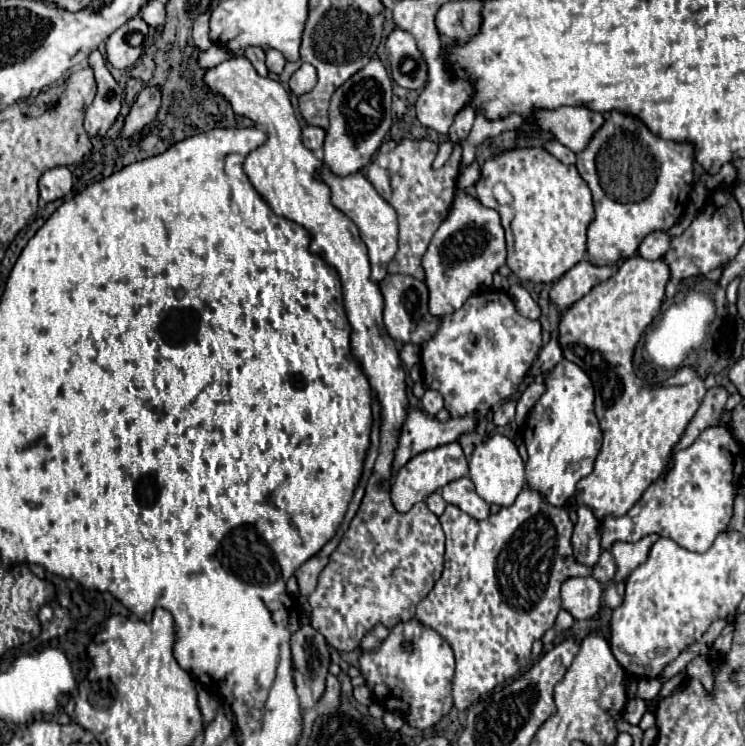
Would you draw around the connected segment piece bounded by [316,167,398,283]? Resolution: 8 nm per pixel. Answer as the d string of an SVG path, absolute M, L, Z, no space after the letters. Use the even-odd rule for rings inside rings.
M320 167L316 171L316 179L324 181L330 187L330 191L332 191L332 205L336 209L340 209L342 213L346 213L346 217L350 217L356 223L356 227L360 231L360 239L364 241L364 245L368 249L368 259L370 259L370 267L372 267L370 279L374 283L380 283L386 277L388 263L396 255L396 241L398 241L396 211L376 193L372 183L362 173L352 173L352 175L340 177L340 175L332 173L330 169Z

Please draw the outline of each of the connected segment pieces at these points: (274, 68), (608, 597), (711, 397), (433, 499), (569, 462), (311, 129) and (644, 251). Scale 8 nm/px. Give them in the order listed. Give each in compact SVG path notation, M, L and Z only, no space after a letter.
M270 49L268 53L266 53L266 67L268 67L268 71L272 71L272 73L276 73L276 75L280 75L282 73L282 69L284 69L284 57L282 57L282 53L280 51L274 51L274 49Z
M608 581L604 585L604 605L614 609L622 603L622 595L624 595L624 583L616 583L616 581Z
M714 387L714 389L708 389L700 409L696 411L694 419L690 421L686 433L682 435L682 439L678 441L678 445L674 449L684 449L688 445L692 445L692 441L696 441L696 437L712 427L714 423L720 423L722 419L722 411L724 411L724 405L726 405L726 399L728 399L728 393L722 389L722 387Z
M436 491L436 493L432 493L428 499L426 499L426 505L428 505L428 509L434 513L434 515L442 515L444 513L444 507L446 507L446 501L442 499L442 495L440 495L440 491Z
M562 359L544 379L546 393L532 407L526 429L524 445L528 449L526 485L538 491L542 501L564 507L576 495L576 485L582 477L592 473L596 453L600 451L602 431L594 415L594 387L590 377L574 363Z
M306 125L306 127L302 129L302 143L304 143L310 151L316 151L316 149L322 147L324 135L326 135L324 129L314 127L314 125Z
M666 231L650 233L638 247L638 255L644 259L662 259L664 253L670 249L670 235Z

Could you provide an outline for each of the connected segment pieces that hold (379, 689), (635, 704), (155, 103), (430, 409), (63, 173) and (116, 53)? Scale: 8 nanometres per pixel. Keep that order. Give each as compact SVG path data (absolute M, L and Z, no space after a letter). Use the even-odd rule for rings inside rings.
M414 617L392 627L388 637L380 643L380 647L372 651L360 649L358 657L358 669L362 677L366 677L366 685L374 693L376 701L386 711L400 713L404 721L416 729L430 729L450 713L454 705L452 701L454 667L456 661L452 647L444 641L444 637L440 637L440 633L416 621ZM404 639L414 641L414 651L406 653L402 649Z
M640 698L631 699L624 712L624 719L633 726L639 725L643 715L647 710L647 704Z
M146 87L142 89L142 93L138 95L136 103L132 105L128 117L124 119L124 125L118 133L120 139L128 139L134 133L138 133L144 125L152 123L156 117L156 111L160 107L160 91L156 87Z
M428 389L426 393L424 393L424 397L422 397L422 407L424 407L424 411L426 413L430 413L430 415L436 415L442 407L444 407L444 401L442 401L442 395L438 393L438 391L432 391L432 389Z
M54 167L48 169L42 177L40 177L40 197L50 203L56 199L62 199L64 195L68 195L72 191L72 175L68 171L68 167Z
M134 17L128 23L124 23L120 29L116 29L106 41L106 57L108 57L110 65L116 67L116 69L132 67L144 55L144 35L146 35L146 31L148 31L148 25L140 17ZM132 33L138 33L142 37L140 45L132 45L128 41Z

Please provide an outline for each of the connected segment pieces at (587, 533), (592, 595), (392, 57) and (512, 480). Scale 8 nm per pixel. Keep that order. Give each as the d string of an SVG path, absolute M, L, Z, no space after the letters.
M586 505L578 507L578 521L572 535L572 549L578 563L596 565L600 557L600 521Z
M572 577L562 583L562 607L574 619L590 619L602 607L602 585L594 577Z
M394 29L386 39L386 55L394 83L410 91L424 89L428 81L428 67L416 47L416 39L410 33Z
M494 435L486 443L476 447L470 459L470 479L476 485L476 493L486 503L510 507L518 493L524 489L524 461L518 455L516 445L504 435Z

